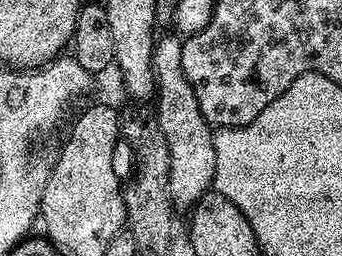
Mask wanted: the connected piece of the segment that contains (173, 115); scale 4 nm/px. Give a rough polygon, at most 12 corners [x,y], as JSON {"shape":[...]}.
{"shape":[[154,40],[156,122],[175,208],[214,185],[214,131],[184,73],[183,40]]}

